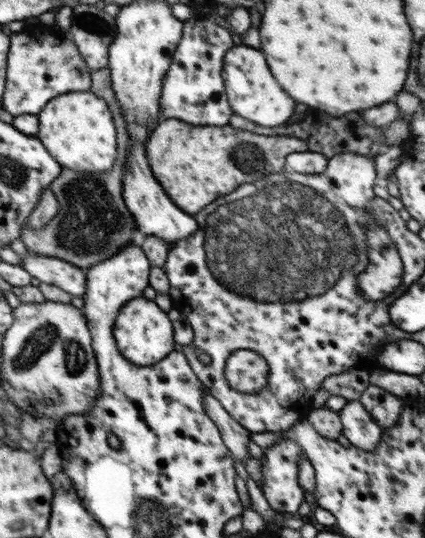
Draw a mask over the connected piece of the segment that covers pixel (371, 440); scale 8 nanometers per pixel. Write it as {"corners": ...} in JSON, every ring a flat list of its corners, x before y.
{"corners":[[360,400,347,401,338,412,343,424,342,440,357,448,371,451,381,441,382,428,373,420]]}

